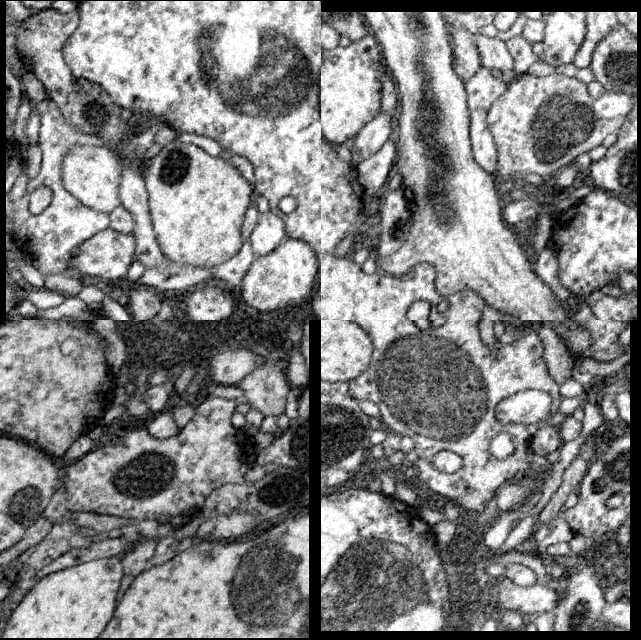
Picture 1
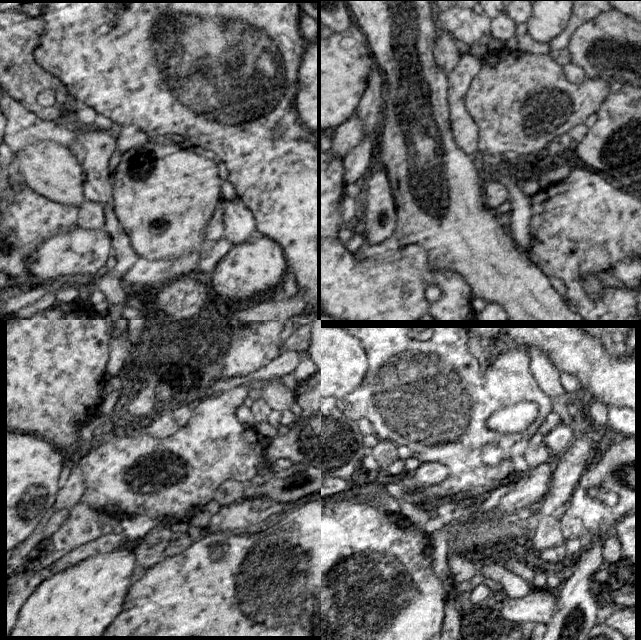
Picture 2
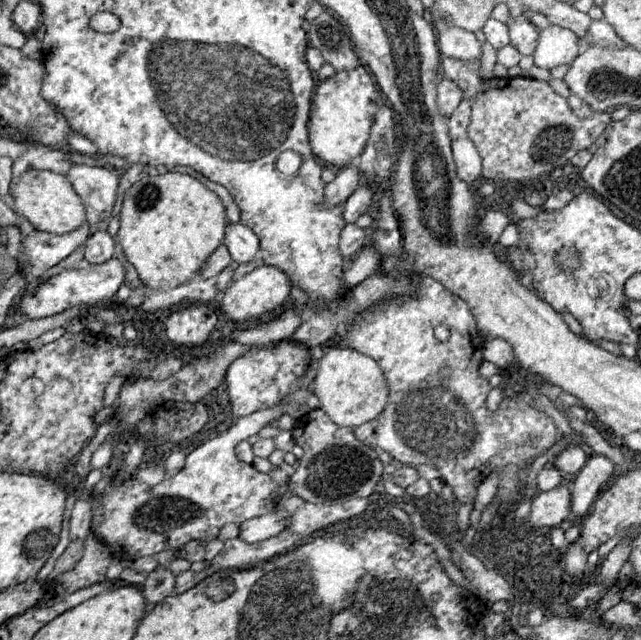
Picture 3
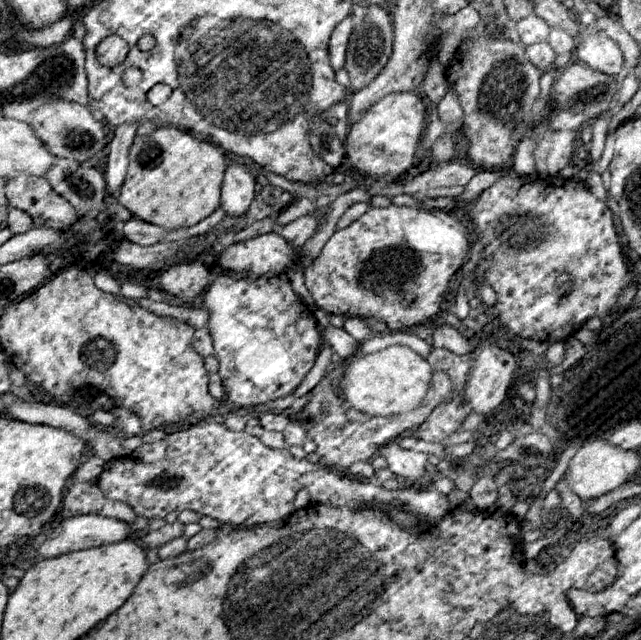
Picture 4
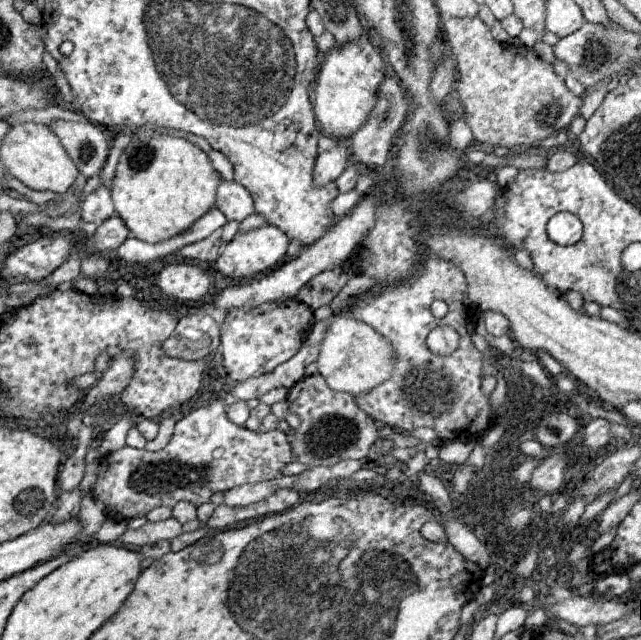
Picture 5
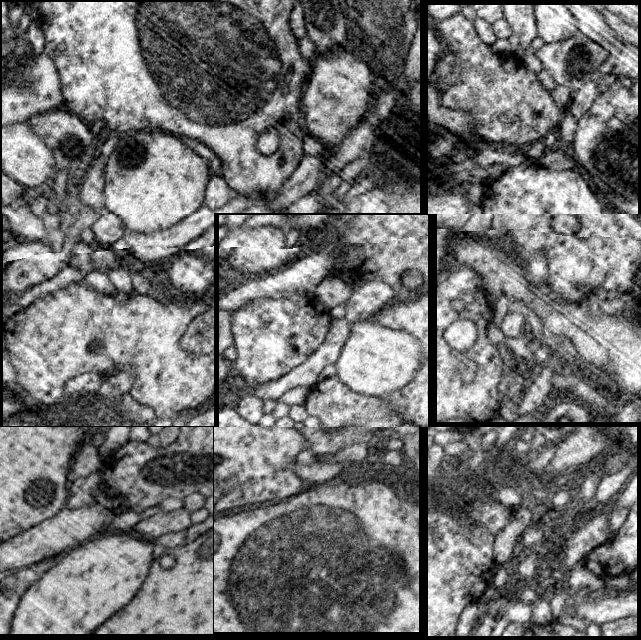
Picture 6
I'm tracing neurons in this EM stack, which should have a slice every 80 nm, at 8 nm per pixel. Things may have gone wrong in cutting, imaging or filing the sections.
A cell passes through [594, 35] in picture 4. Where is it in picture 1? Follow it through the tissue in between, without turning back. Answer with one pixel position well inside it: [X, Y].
[565, 30]

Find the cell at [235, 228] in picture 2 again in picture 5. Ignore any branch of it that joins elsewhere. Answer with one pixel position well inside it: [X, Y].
[236, 203]

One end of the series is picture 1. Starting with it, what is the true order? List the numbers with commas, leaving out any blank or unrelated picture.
1, 2, 3, 5, 6, 4

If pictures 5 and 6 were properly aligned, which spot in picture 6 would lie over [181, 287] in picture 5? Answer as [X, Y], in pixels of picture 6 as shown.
[193, 286]

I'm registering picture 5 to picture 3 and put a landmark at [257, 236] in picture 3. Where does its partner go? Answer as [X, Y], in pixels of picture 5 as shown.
[253, 201]

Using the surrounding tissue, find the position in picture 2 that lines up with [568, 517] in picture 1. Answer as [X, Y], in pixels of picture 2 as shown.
[560, 526]

